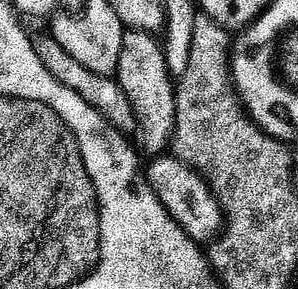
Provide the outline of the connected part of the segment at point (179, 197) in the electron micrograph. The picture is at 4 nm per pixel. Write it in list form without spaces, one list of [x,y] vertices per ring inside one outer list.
[[[158,155],[153,158],[150,166],[145,166],[145,184],[160,199],[163,208],[170,213],[170,217],[177,223],[193,241],[210,243],[223,232],[224,218],[222,207],[218,204],[209,185],[202,177],[190,168],[185,162],[178,160],[173,155]]]

